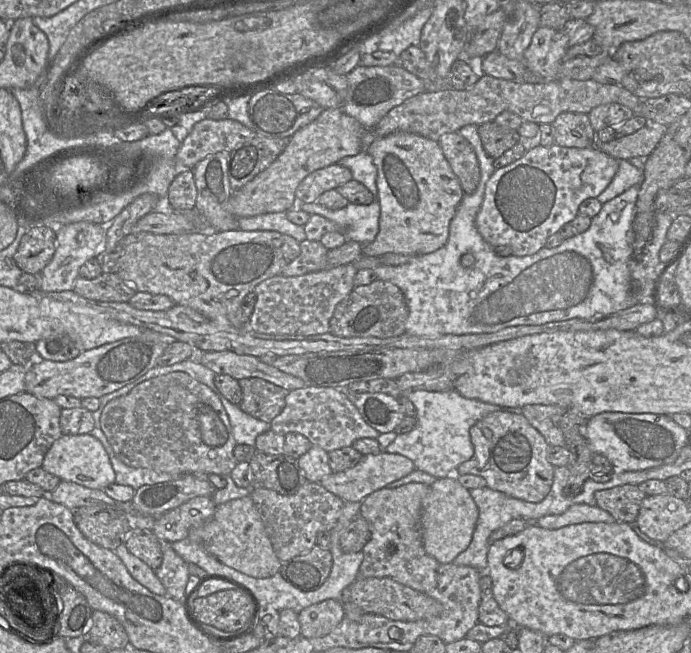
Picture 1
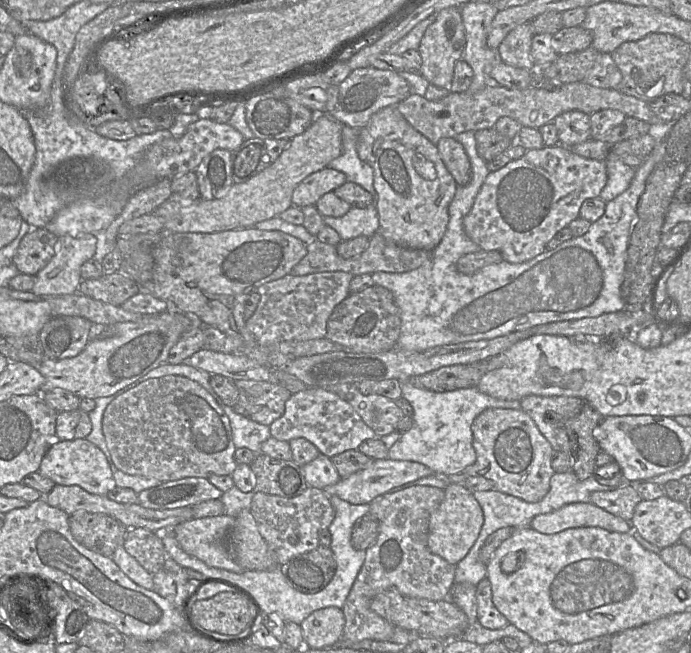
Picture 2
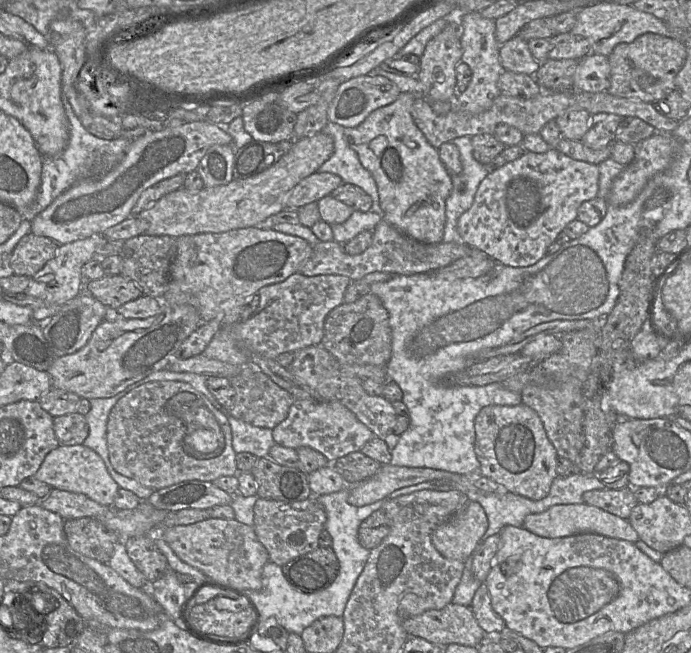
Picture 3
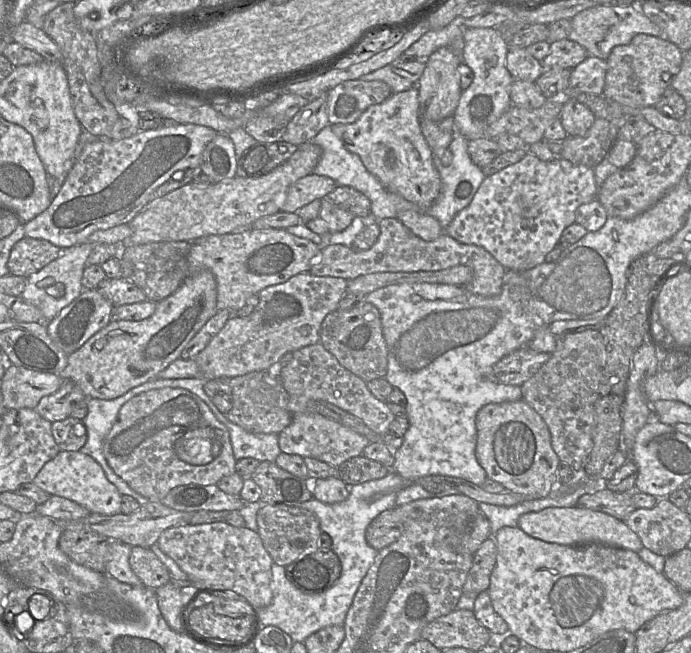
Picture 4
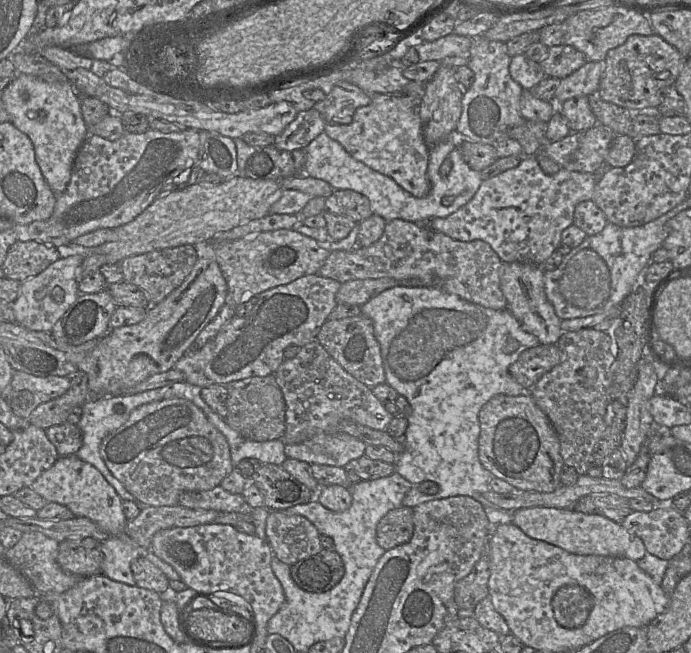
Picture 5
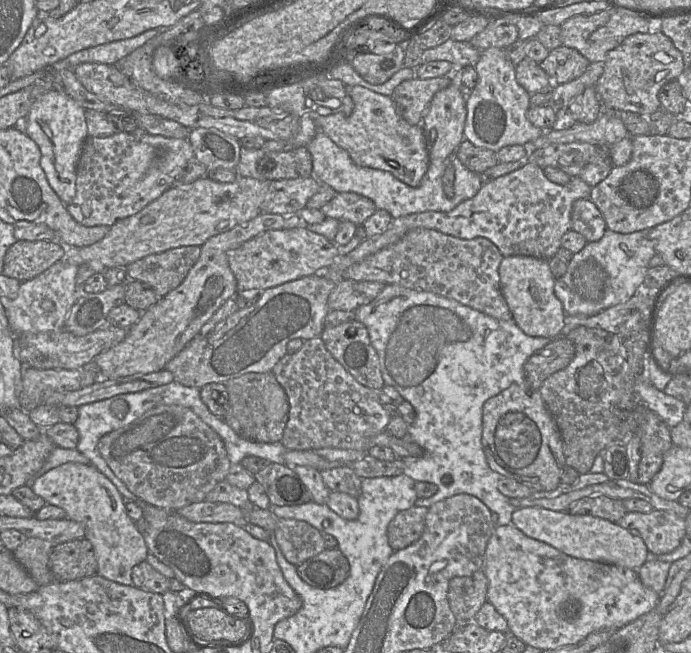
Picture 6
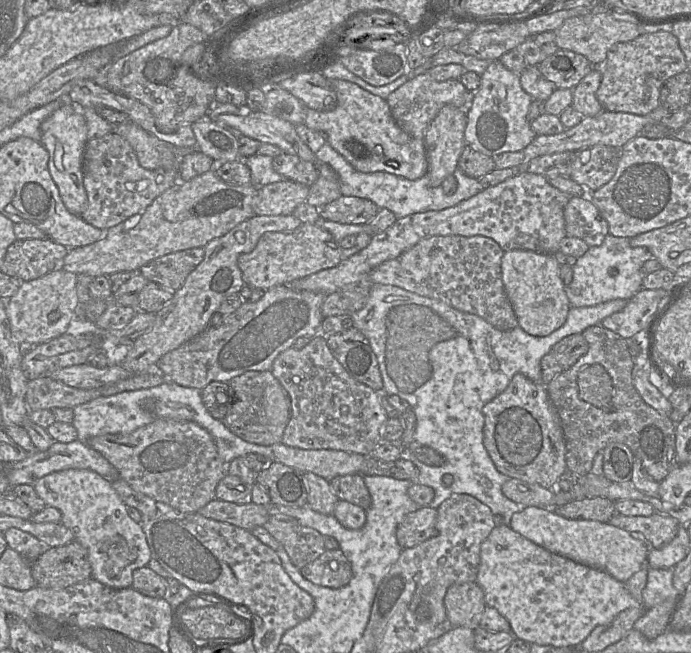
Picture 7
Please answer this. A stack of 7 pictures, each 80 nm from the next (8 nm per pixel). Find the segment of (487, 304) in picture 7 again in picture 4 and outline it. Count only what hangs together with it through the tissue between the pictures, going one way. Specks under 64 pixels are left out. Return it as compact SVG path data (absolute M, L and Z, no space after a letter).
M396 218L379 220L378 225L380 234L371 248L355 251L344 245L329 244L322 248L320 257L313 263L309 273L353 280L358 276L377 272L439 271L456 265L466 265L473 270L473 277L464 285L471 293L492 297L502 292L506 268L483 247L461 243L446 233L434 241L424 241Z

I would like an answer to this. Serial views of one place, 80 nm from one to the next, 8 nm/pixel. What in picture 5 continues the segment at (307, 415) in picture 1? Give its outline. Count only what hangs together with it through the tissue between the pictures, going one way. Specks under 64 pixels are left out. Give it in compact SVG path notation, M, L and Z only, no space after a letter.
M321 433L299 444L285 445L287 458L309 464L344 467L364 455L367 444L348 433Z

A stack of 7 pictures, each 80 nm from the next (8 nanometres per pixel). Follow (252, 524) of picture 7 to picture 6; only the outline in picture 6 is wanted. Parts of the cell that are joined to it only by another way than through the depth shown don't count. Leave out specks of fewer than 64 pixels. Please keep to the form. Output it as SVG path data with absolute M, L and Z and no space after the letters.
M199 502L175 511L178 515L195 523L233 523L243 527L246 523L244 510L230 503Z

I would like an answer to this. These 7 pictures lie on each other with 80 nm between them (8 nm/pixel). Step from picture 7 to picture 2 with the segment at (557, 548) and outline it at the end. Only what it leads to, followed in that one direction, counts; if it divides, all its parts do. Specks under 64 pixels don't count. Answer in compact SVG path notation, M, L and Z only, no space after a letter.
M576 502L546 514L535 516L530 527L543 534L555 534L569 528L600 527L611 532L630 533L631 523L594 505Z

